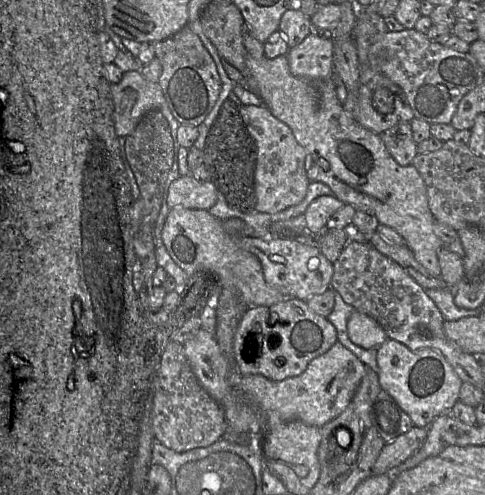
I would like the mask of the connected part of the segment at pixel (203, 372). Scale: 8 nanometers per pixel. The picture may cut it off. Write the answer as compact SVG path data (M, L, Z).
M200 328L196 335L183 344L189 366L203 389L221 406L231 429L259 435L269 418L280 421L300 421L310 426L320 427L341 414L353 398L366 370L359 358L337 341L326 353L314 358L298 376L273 381L262 375L242 375L232 360L224 356L213 334Z

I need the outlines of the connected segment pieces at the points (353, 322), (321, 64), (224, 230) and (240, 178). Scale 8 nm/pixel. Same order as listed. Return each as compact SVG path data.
M354 310L347 322L349 339L365 349L377 349L388 336L381 325L370 316Z
M314 31L296 46L290 47L288 64L294 76L317 84L333 77L333 40Z
M184 207L171 208L170 211L168 212L165 224L162 229L162 240L168 253L170 254L172 259L175 261L175 263L179 265L185 271L188 277L196 273L212 273L215 276L215 279L218 282L218 286L221 289L227 289L233 292L234 294L236 294L246 304L247 307L257 307L257 306L270 307L274 304L277 304L285 300L286 298L294 298L294 297L285 297L279 291L277 291L276 289L268 285L268 283L266 282L264 278L262 265L259 258L255 254L251 253L248 250L245 250L244 248L240 247L236 243L239 239L243 237L251 237L251 236L255 236L255 231L250 226L248 226L243 220L239 218L230 218L230 219L222 221L222 220L217 219L213 215L211 215L208 210L189 209L189 208L184 208Z
M231 92L212 123L202 151L204 164L210 173L210 181L224 195L227 203L242 212L250 212L256 205L257 144L243 120L241 106L238 96Z

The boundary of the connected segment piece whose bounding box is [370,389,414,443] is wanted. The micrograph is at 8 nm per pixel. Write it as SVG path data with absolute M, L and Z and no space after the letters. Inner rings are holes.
M383 389L371 405L370 417L374 427L386 443L394 441L414 426L409 415Z

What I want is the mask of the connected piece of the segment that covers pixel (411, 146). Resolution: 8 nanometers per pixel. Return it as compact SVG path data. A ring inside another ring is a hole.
M399 122L379 135L397 163L402 166L412 163L417 154L417 143L413 139L410 122Z

